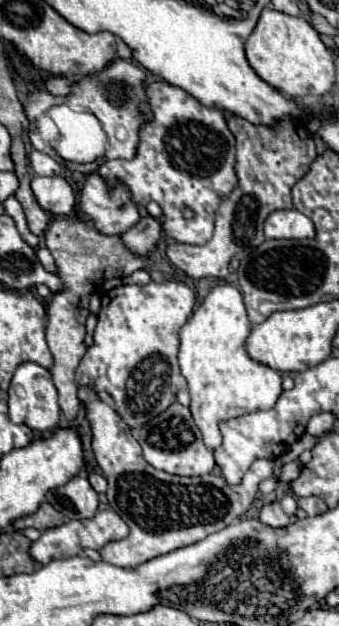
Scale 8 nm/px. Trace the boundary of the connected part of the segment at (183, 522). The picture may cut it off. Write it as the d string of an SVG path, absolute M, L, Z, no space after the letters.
M79 387L79 399L87 403L87 419L93 429L93 453L109 481L109 505L131 529L125 539L107 543L101 549L103 561L111 565L137 567L153 557L193 545L207 535L225 529L251 509L259 483L273 473L273 463L269 459L257 459L239 485L227 485L219 473L207 473L203 477L163 473L143 459L141 447L131 435L131 429L123 425L123 419L109 405L97 399L93 389Z

